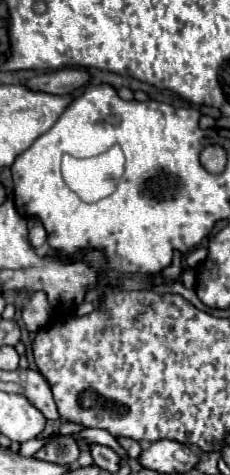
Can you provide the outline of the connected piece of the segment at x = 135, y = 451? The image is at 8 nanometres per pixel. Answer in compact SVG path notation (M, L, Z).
M118 439L118 443L126 449L128 457L132 459L138 459L142 455L142 445L138 441L132 441L132 439Z

